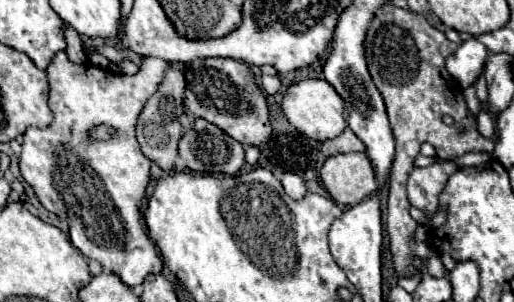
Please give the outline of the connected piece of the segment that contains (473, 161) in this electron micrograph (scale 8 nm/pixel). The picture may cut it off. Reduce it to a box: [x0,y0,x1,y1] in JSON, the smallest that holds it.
[455,152,491,168]

